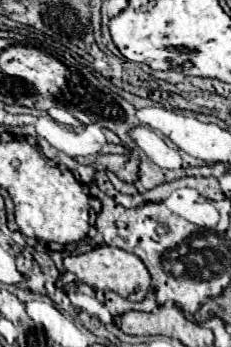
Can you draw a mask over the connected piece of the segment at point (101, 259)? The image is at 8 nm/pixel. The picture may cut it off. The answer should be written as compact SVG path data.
M102 245L102 247L94 247L88 253L82 253L82 255L68 255L64 259L64 267L66 267L66 271L74 273L80 281L84 281L96 289L110 289L128 301L142 301L150 289L150 273L148 273L146 265L142 263L142 259L138 259L134 253L128 253L118 247Z

